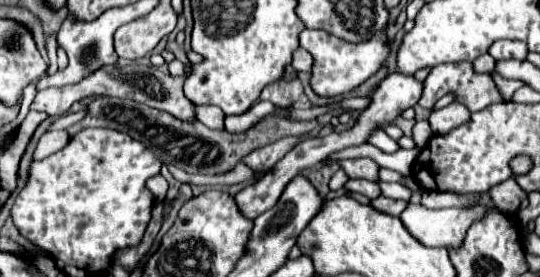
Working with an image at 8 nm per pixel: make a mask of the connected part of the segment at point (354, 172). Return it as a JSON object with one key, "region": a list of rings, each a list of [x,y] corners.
{"region":[[[356,158],[356,160],[324,160],[326,166],[338,164],[348,178],[366,178],[376,180],[378,178],[378,164],[372,158]]]}

